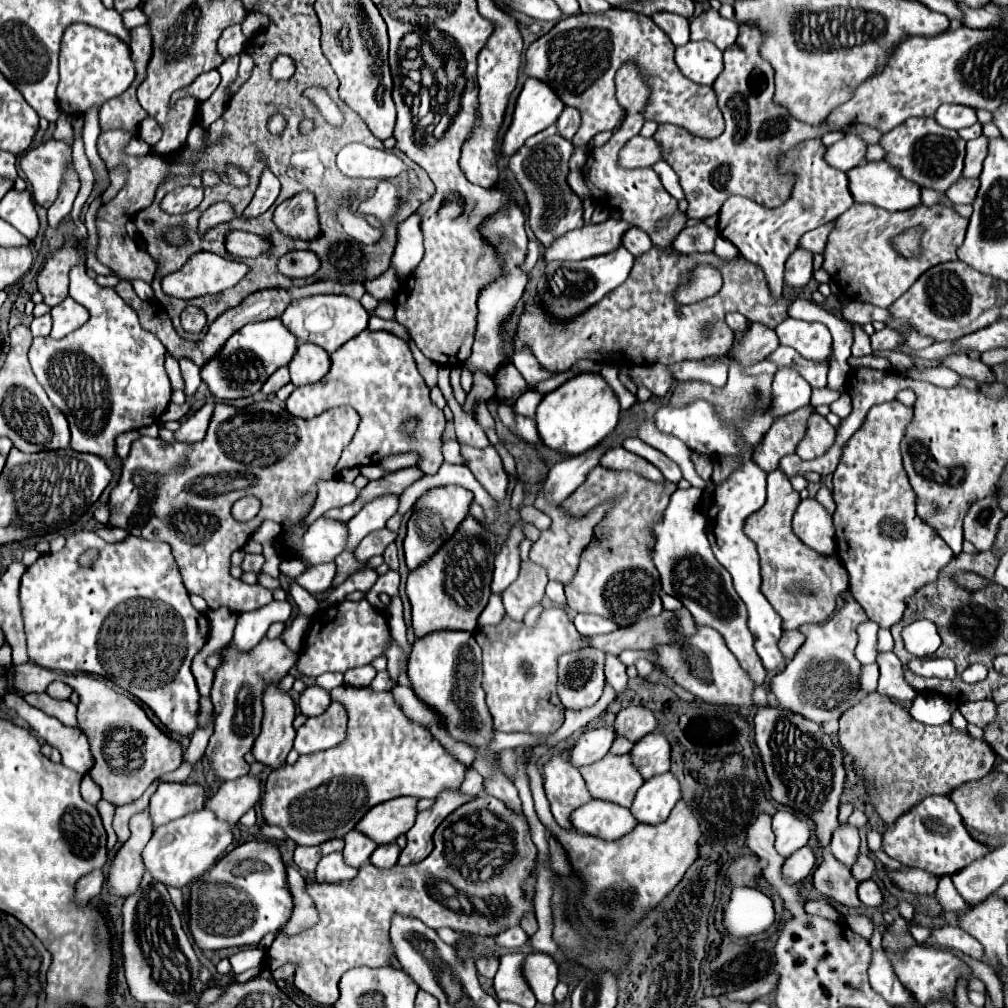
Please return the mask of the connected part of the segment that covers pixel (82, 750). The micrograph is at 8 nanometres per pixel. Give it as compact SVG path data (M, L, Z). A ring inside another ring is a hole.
M6 693L4 703L8 709L16 711L46 743L58 747L58 751L62 753L62 765L80 775L86 775L92 769L94 759L90 753L90 745L80 729L62 725L56 717L48 717L44 711L28 705L16 693Z

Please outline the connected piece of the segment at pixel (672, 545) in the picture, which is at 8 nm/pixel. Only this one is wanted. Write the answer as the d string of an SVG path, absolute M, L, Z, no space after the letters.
M692 486L677 489L672 494L662 521L656 521L650 527L654 537L650 557L660 573L664 593L682 601L698 625L710 625L720 631L740 667L756 685L762 685L766 671L754 651L754 637L746 625L746 607L732 587L730 573L716 561L706 537L706 517L700 509L702 495L702 489Z

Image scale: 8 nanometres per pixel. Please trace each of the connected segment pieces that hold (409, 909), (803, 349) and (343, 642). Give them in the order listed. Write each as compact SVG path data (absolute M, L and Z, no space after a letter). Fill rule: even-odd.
M484 795L474 801L464 803L454 813L450 813L442 825L434 833L434 851L416 865L394 865L392 869L378 869L372 863L366 863L360 867L358 875L350 881L342 883L308 883L306 893L310 895L316 911L318 911L318 923L298 935L286 935L280 933L272 941L268 953L268 967L274 971L284 963L298 961L300 969L296 971L296 977L300 977L300 983L294 983L302 993L306 993L312 1001L322 1005L334 1005L338 999L338 981L340 977L352 969L352 967L380 967L390 965L392 947L388 939L388 929L392 915L412 915L420 921L428 921L428 927L450 927L454 931L468 931L482 937L492 937L504 931L506 927L518 925L524 911L532 911L532 905L524 901L524 893L520 889L522 879L528 875L532 863L536 859L536 847L530 841L530 827L528 821L520 815L512 815L504 803L500 803L496 797ZM482 811L490 811L498 821L506 823L506 829L496 835L484 835L484 843L476 843L474 839L462 839L454 831L454 823L458 821L470 821L472 817L478 817Z
M788 317L776 327L776 335L780 339L780 345L796 349L808 361L824 365L830 355L832 337L828 327L824 327L822 323L808 323Z
M363 598L360 601L344 600L342 605L336 605L317 614L312 620L312 629L306 636L304 651L298 659L298 671L302 675L318 677L326 671L348 671L350 667L366 665L374 657L384 655L384 647L388 643L388 621L382 613L378 613L372 605Z

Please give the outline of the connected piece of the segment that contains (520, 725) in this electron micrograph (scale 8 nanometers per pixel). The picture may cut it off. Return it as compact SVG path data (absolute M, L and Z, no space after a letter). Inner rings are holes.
M544 609L536 629L528 629L524 623L516 623L506 619L498 625L478 627L476 641L482 647L482 689L486 693L486 705L494 717L494 727L498 731L524 731L536 735L550 735L554 733L564 721L564 707L560 707L560 699L556 695L556 681L558 681L558 657L572 649L580 649L582 635L576 631L574 623L568 619L564 609Z

